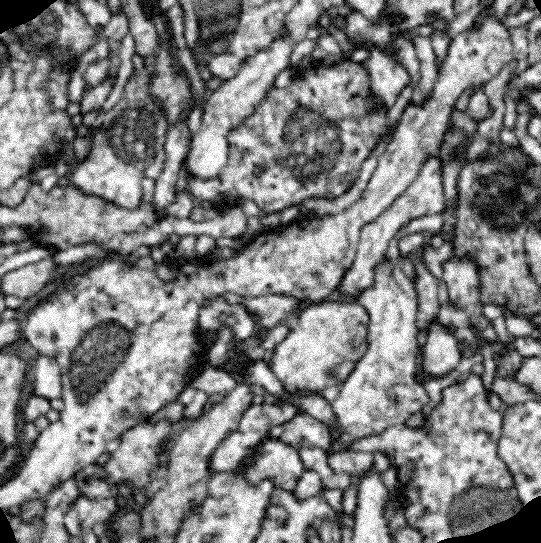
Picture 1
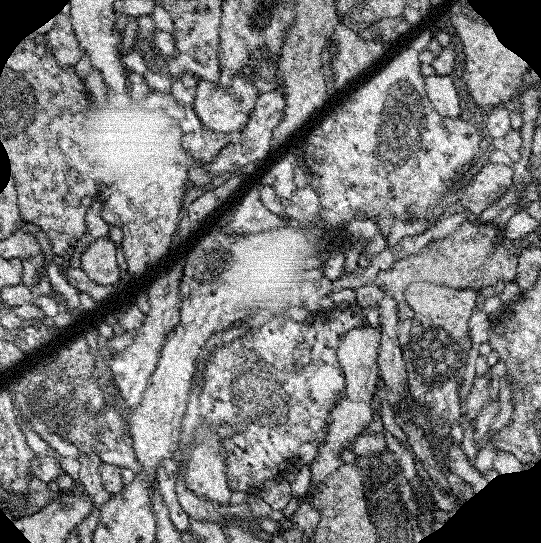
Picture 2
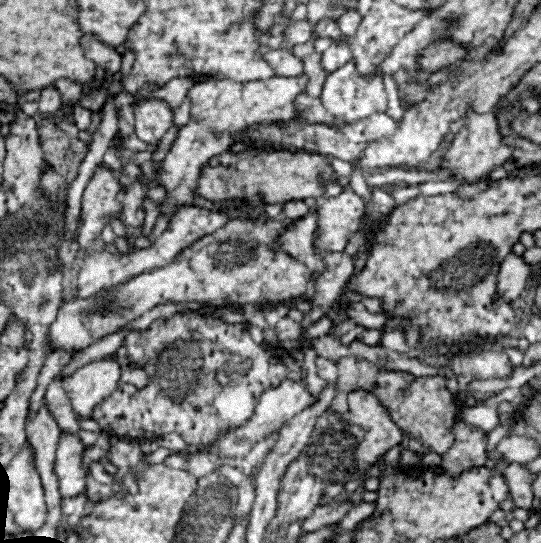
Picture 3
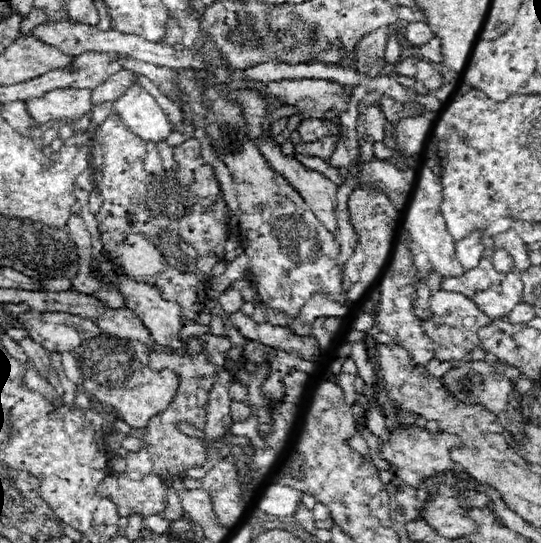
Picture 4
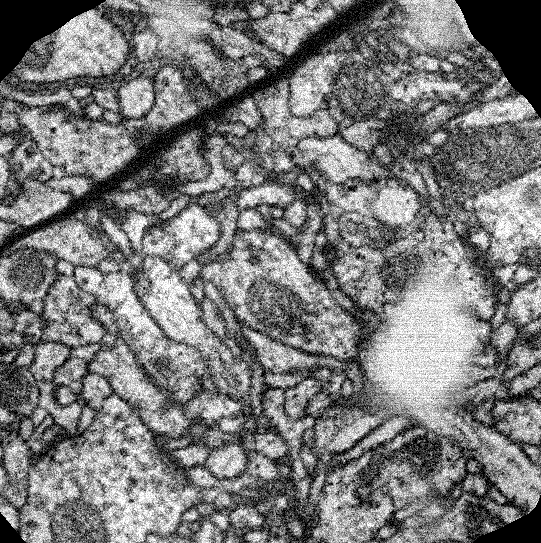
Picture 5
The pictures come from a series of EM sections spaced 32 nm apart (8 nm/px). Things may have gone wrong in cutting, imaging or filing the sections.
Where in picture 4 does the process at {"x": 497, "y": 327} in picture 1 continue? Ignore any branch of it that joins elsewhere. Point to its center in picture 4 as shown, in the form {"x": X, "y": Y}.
{"x": 406, "y": 68}

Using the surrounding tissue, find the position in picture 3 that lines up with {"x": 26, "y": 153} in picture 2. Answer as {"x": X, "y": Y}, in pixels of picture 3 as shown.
{"x": 172, "y": 3}

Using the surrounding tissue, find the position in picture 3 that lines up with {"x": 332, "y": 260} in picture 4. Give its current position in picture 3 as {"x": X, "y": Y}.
{"x": 259, "y": 222}

